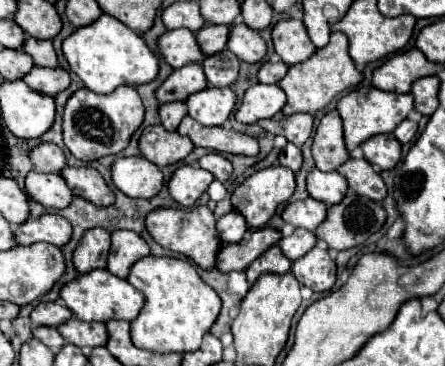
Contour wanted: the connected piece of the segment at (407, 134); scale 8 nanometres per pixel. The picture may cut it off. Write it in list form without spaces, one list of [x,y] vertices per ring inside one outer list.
[[[403,120],[397,128],[395,128],[395,138],[401,142],[401,144],[405,144],[405,142],[411,142],[415,136],[417,136],[417,122],[415,120]]]

